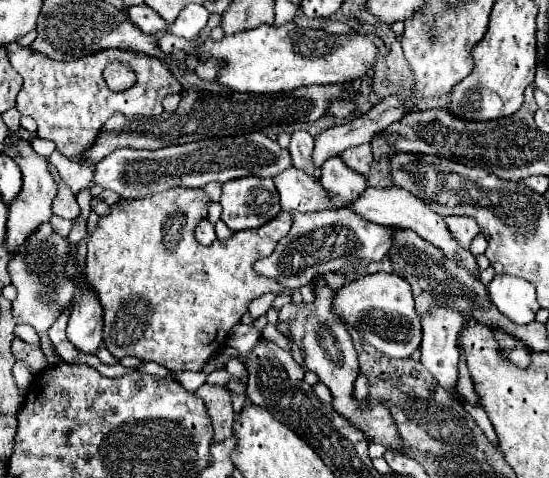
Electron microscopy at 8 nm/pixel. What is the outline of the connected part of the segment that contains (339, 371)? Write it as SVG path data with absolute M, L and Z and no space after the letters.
M319 282L315 288L313 304L307 304L307 306L305 304L287 304L279 310L279 320L285 320L291 324L291 336L303 354L305 368L315 372L319 376L319 380L331 390L335 412L339 412L355 428L365 432L369 442L381 444L387 450L395 448L395 452L403 452L405 450L403 440L399 440L397 424L395 424L387 404L377 402L377 400L357 400L353 396L353 384L359 376L357 350L353 346L353 340L351 340L347 328L339 320L335 320L335 316L331 314L331 298L333 298L333 290L327 288L323 282Z

